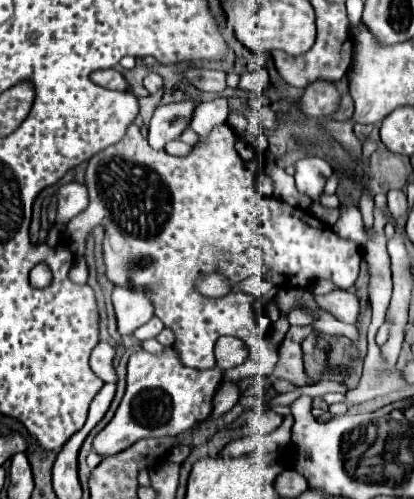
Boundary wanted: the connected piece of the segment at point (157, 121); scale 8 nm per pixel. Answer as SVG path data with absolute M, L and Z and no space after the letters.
M180 101L180 103L166 103L156 107L150 119L150 133L148 143L156 151L164 151L166 143L178 139L184 129L190 127L196 103L194 101Z

